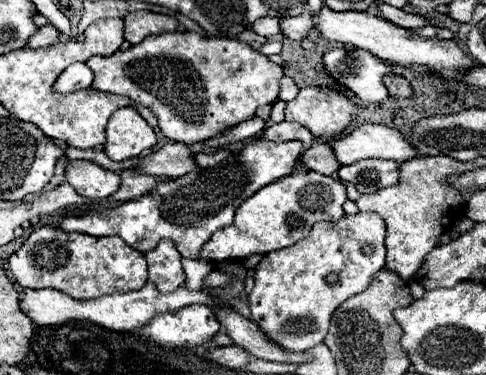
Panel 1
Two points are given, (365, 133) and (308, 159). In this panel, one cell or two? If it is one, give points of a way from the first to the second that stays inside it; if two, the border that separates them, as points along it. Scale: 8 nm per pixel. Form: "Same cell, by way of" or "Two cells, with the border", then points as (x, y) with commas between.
Two cells, with the border (328, 142), (331, 144), (335, 159), (341, 165)

